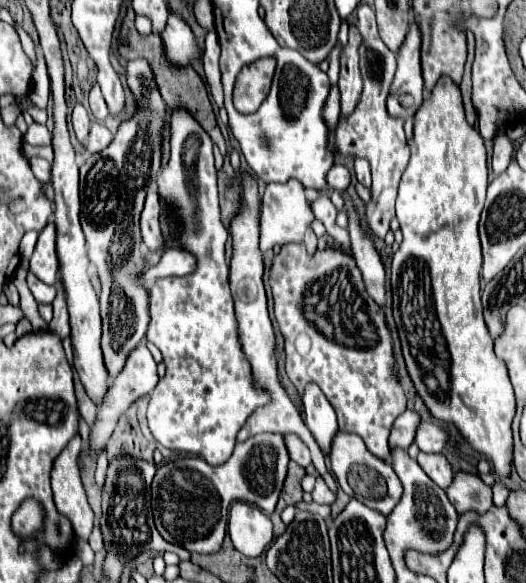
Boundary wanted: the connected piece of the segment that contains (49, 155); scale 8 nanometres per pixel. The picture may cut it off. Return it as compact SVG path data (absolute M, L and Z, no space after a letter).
M23 145L25 149L25 155L39 155L39 157L43 157L43 159L47 159L47 161L53 161L53 157L55 157L55 153L53 153L53 145L45 145L45 147L31 147L31 145Z

